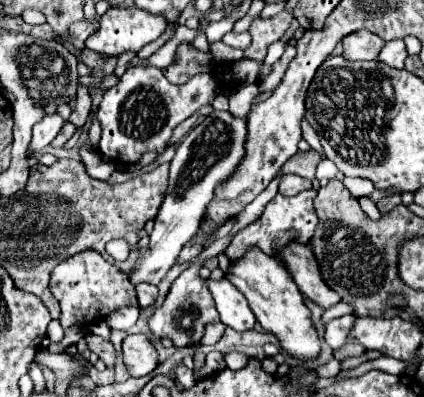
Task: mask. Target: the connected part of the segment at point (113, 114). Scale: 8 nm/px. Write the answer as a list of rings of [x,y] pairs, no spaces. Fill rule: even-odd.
[[[130,67],[120,81],[110,87],[102,103],[98,105],[96,117],[102,127],[100,153],[116,163],[132,165],[138,163],[144,153],[164,153],[174,129],[194,115],[202,105],[212,103],[218,91],[218,81],[212,73],[194,75],[184,85],[172,85],[156,67]]]

